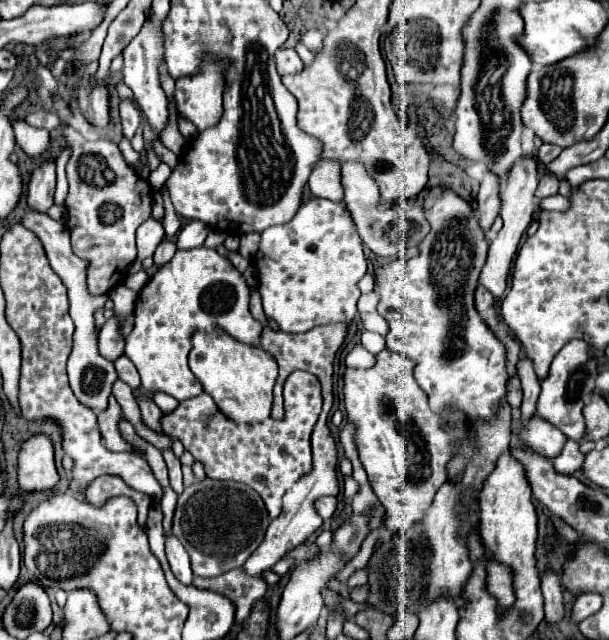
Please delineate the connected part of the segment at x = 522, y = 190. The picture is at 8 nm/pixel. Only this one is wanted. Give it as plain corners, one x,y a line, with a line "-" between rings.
524,156
516,168
510,170
510,176
508,176
508,186
502,194
502,220
504,220
504,226
502,230
498,232
498,236
490,242
490,250
488,250
488,260
482,268
482,274
480,274
480,284
494,296
494,304
500,302
502,294
506,292
506,280
508,280
508,272
510,272
510,266
512,266
512,260
516,256
516,250
518,250
518,242
524,234
524,230
528,228
530,220
532,220
532,214
534,214
534,190
538,186
538,170
536,170
536,160
532,156

